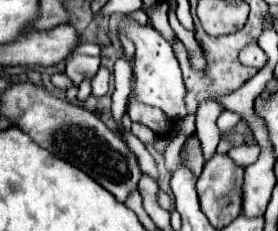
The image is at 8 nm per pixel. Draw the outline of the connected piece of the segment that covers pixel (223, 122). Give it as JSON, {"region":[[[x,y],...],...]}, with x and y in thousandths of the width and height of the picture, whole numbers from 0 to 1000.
{"region":[[[809,476],[809,485],[795,485],[795,502],[781,511],[781,545],[788,545],[795,580],[809,580],[809,571],[831,571],[860,519],[867,519],[860,494]]]}

